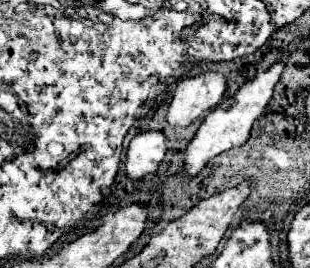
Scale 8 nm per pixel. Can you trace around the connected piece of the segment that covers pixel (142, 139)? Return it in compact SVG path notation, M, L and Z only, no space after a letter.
M141 132L127 148L125 174L129 180L141 180L147 174L157 172L167 152L167 138L163 132Z

